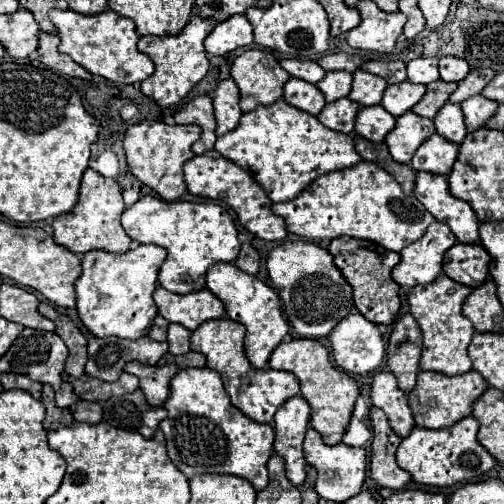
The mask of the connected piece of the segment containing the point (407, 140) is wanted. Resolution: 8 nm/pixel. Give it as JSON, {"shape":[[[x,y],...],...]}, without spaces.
{"shape":[[[405,112],[397,118],[397,126],[385,138],[389,152],[395,162],[409,164],[417,148],[435,132],[433,120],[417,116],[415,112]]]}

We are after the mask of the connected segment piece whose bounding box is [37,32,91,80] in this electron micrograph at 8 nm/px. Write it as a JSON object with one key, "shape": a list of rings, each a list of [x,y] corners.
{"shape":[[[41,32],[41,34],[39,34],[39,48],[37,48],[39,62],[43,62],[45,66],[49,66],[49,68],[53,68],[53,70],[59,70],[59,72],[63,72],[63,74],[67,74],[67,76],[91,80],[91,74],[89,74],[87,70],[83,70],[77,62],[73,62],[71,56],[61,54],[61,52],[57,50],[57,46],[59,46],[59,36]]]}

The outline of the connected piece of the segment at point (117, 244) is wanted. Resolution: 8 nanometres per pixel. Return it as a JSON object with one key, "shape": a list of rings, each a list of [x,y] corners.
{"shape":[[[87,168],[81,180],[79,202],[67,214],[61,214],[53,220],[53,240],[55,244],[71,250],[73,254],[85,254],[89,250],[105,250],[105,252],[127,252],[131,238],[125,234],[121,226],[121,214],[125,210],[121,188],[113,178],[105,178],[99,172]]]}

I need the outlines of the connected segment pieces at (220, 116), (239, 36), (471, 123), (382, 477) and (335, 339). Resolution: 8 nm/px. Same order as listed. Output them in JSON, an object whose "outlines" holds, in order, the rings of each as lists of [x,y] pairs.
{"outlines":[[[[233,78],[219,82],[213,96],[213,110],[215,110],[215,120],[217,120],[217,136],[231,132],[239,124],[239,118],[241,118],[239,90]]],[[[231,16],[219,22],[213,32],[205,38],[205,50],[211,56],[227,54],[235,48],[249,46],[253,42],[253,28],[245,16]]],[[[471,96],[467,100],[461,102],[463,108],[463,116],[465,116],[465,124],[467,124],[467,132],[473,132],[481,126],[485,126],[485,122],[497,112],[497,102],[485,98],[485,96]]],[[[371,406],[369,420],[373,430],[373,444],[371,444],[371,456],[369,456],[371,478],[379,486],[399,490],[411,480],[411,476],[405,474],[395,460],[395,452],[401,438],[395,436],[395,432],[391,432],[391,426],[387,424],[387,418],[383,416],[381,408]]],[[[359,312],[345,316],[329,334],[333,360],[345,372],[365,374],[381,366],[385,342],[377,324],[369,322]]]]}

